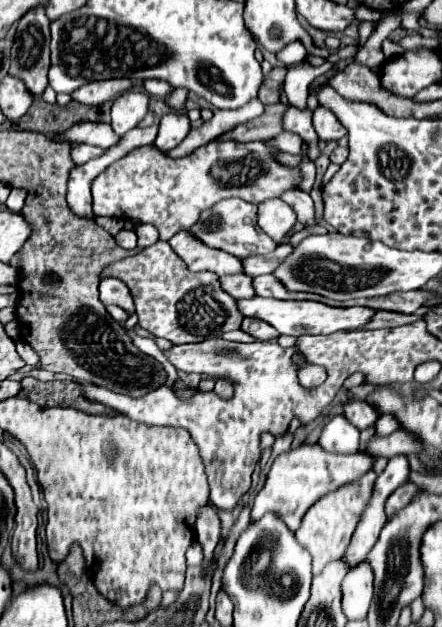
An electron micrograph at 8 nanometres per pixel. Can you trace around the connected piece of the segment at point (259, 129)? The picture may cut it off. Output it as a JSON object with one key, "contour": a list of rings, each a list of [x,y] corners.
{"contour":[[[268,104],[266,112],[246,124],[236,126],[236,130],[220,136],[222,140],[238,140],[238,142],[252,142],[252,140],[270,140],[276,138],[280,132],[284,132],[284,122],[282,116],[286,114],[286,110],[290,108],[290,104]]]}

